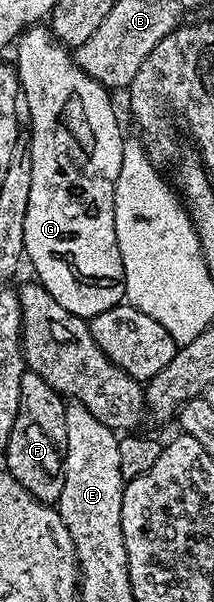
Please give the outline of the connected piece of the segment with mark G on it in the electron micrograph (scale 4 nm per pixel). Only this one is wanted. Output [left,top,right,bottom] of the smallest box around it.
[16,26,126,318]

